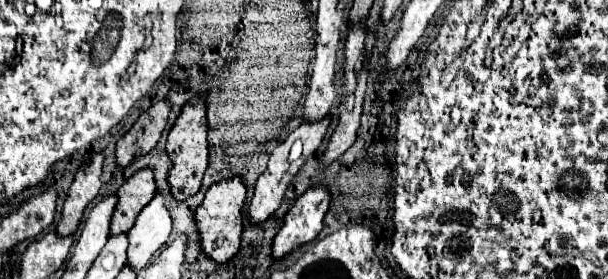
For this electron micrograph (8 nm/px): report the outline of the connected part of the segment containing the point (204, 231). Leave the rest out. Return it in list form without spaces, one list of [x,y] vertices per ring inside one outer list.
[[[239,175],[223,179],[213,183],[207,193],[203,203],[199,205],[199,209],[195,211],[195,219],[197,219],[197,227],[201,233],[201,247],[203,251],[219,261],[225,263],[229,261],[239,245],[241,245],[241,233],[243,233],[243,205],[245,205],[245,195],[247,195],[247,187],[243,183],[243,179]]]

